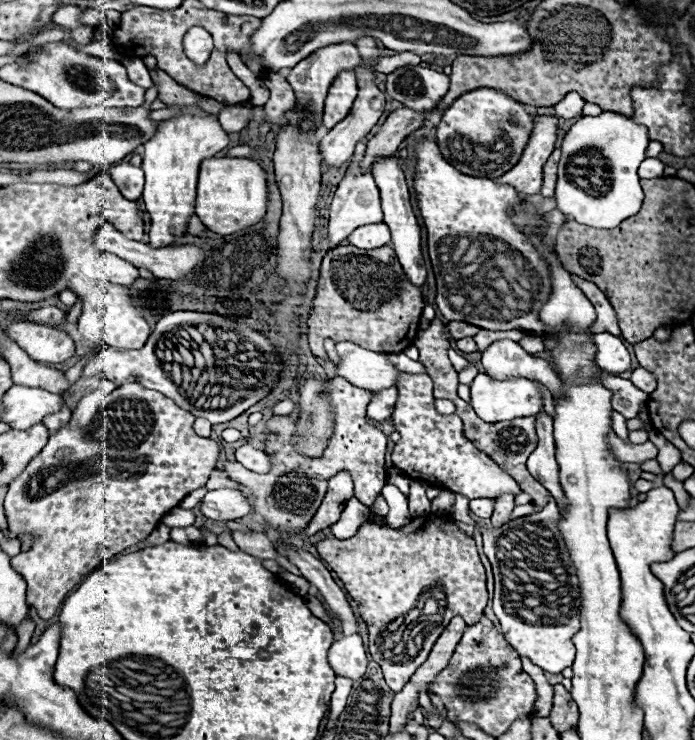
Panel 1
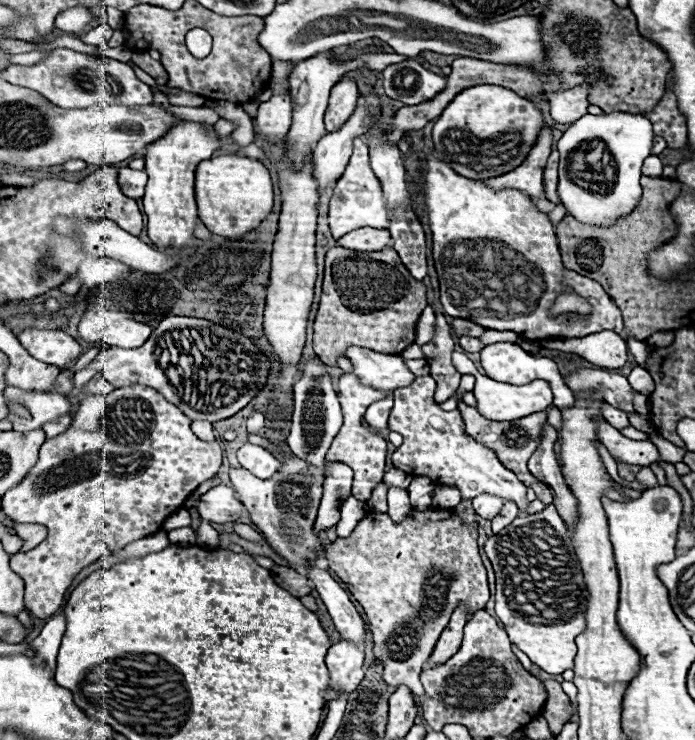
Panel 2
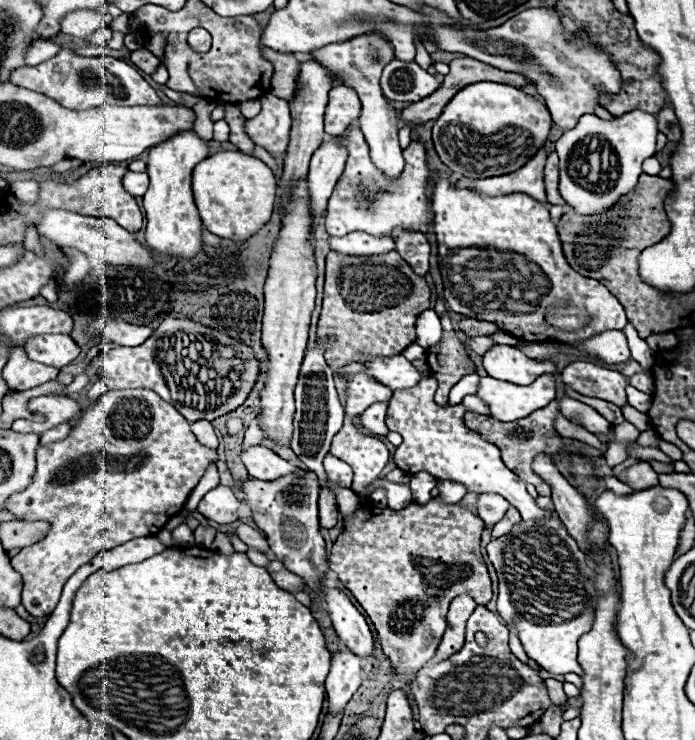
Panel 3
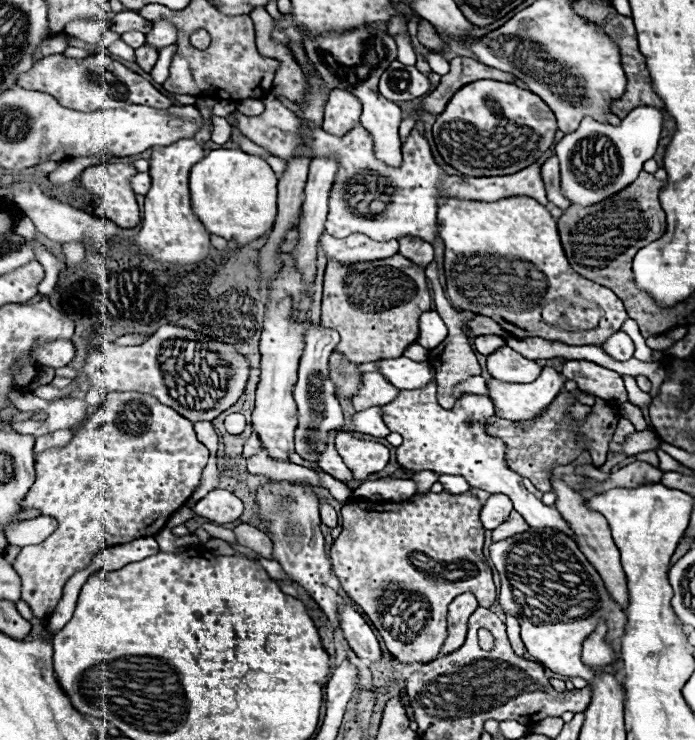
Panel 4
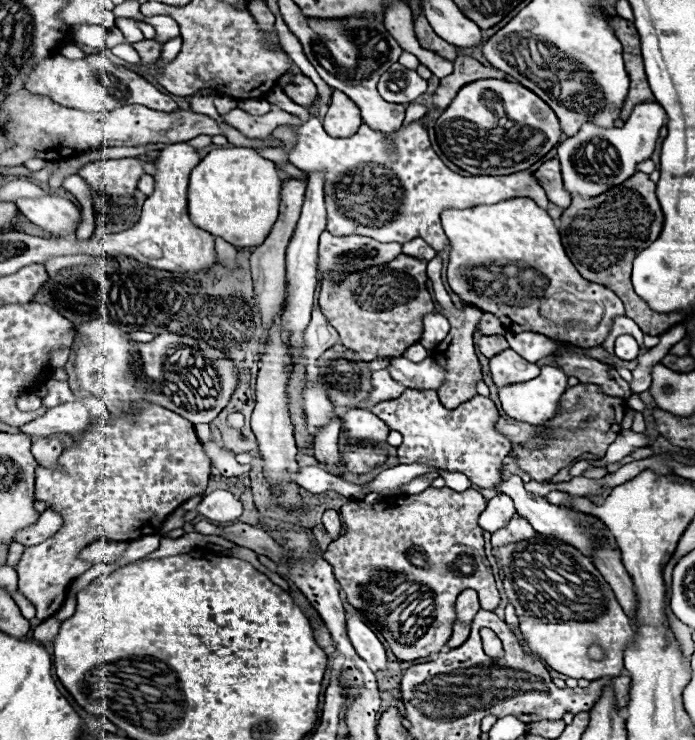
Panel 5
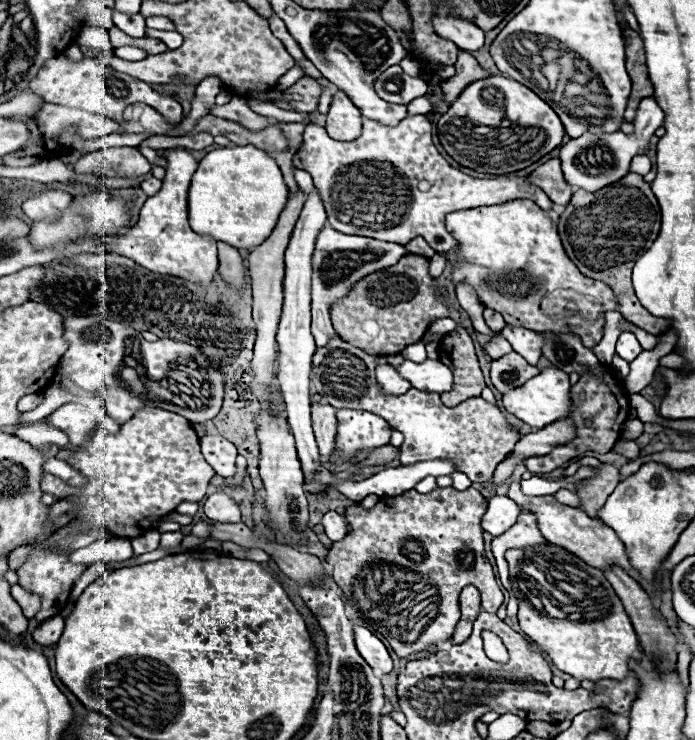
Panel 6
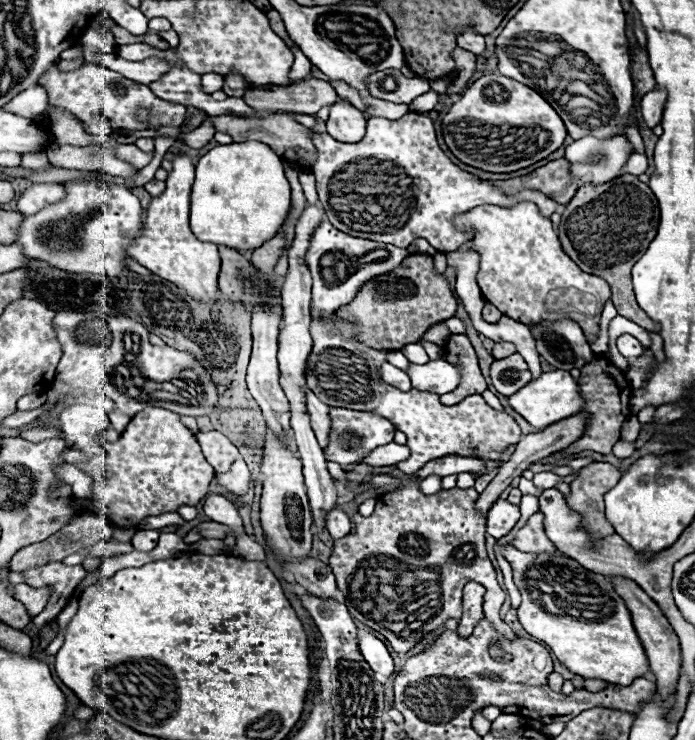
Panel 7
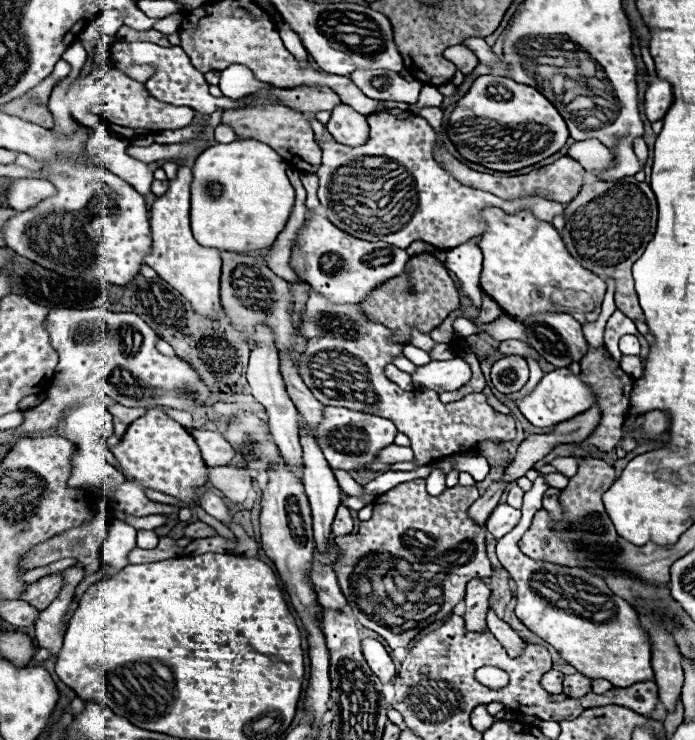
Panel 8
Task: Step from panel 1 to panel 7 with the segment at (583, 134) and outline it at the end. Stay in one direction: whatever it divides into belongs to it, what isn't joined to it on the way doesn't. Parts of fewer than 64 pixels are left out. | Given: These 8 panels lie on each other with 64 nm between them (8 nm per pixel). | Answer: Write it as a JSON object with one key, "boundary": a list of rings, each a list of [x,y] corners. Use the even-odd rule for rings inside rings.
{"boundary":[[[656,88],[652,92],[648,92],[642,102],[640,102],[640,114],[642,114],[642,120],[644,120],[644,126],[646,128],[654,128],[660,124],[662,120],[662,110],[664,110],[664,102],[666,102],[666,94]],[[584,136],[566,146],[564,158],[570,164],[572,176],[580,184],[606,184],[622,174],[632,152],[634,146],[622,136],[612,136],[608,140]]]}

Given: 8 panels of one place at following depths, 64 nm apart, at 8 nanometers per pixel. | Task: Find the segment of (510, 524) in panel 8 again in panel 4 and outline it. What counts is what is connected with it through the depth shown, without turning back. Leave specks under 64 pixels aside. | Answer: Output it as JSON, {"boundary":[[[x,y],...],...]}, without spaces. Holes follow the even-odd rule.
{"boundary":[[[492,494],[482,504],[480,520],[482,520],[482,524],[484,524],[486,530],[494,530],[496,526],[500,526],[508,518],[510,510],[512,510],[512,502],[508,500],[508,496],[504,496],[504,494]]]}

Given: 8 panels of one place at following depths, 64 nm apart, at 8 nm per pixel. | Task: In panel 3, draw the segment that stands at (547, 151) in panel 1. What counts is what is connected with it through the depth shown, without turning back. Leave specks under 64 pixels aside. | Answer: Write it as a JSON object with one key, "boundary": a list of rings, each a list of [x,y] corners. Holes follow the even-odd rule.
{"boundary":[[[540,148],[524,168],[518,168],[512,174],[496,176],[496,178],[480,178],[480,180],[470,180],[462,178],[456,182],[458,188],[470,188],[478,190],[488,196],[500,196],[508,192],[524,192],[540,202],[546,200],[544,194],[544,182],[542,182],[542,170],[546,164],[546,148]]]}

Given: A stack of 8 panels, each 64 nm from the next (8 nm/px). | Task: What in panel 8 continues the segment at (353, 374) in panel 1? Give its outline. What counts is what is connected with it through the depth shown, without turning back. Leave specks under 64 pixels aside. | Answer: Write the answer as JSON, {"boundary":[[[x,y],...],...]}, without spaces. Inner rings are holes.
{"boundary":[[[460,358],[432,360],[430,364],[418,366],[416,372],[412,374],[412,380],[414,380],[414,388],[436,390],[438,394],[452,392],[470,380],[470,368]]]}

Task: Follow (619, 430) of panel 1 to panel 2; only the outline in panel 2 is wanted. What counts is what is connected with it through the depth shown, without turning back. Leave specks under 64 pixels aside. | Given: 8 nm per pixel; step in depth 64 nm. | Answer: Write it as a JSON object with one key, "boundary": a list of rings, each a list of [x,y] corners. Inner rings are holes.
{"boundary":[[[610,404],[602,406],[602,414],[604,414],[606,422],[612,424],[616,430],[624,430],[628,426],[628,416],[624,416],[624,412],[620,412],[618,408],[612,408]]]}

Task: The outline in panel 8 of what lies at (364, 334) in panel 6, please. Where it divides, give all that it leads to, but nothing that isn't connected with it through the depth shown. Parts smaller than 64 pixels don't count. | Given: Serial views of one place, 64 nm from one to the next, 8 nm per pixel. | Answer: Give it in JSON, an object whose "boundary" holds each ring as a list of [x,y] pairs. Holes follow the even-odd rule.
{"boundary":[[[418,254],[408,260],[406,276],[400,274],[384,284],[378,284],[358,306],[368,320],[390,328],[392,342],[408,344],[412,328],[418,332],[430,332],[442,324],[442,320],[446,320],[458,308],[458,304],[458,288],[448,276],[448,270],[432,254]]]}

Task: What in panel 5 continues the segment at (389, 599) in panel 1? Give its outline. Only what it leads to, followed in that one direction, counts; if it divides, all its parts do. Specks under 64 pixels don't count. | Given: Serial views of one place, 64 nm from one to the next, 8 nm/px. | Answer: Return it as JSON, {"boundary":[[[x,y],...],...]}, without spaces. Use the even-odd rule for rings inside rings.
{"boundary":[[[426,488],[420,494],[404,498],[384,498],[374,506],[362,500],[342,506],[340,514],[346,526],[344,534],[338,540],[332,540],[324,558],[332,564],[334,576],[342,584],[350,604],[364,608],[364,584],[368,584],[368,580],[376,580],[380,572],[400,572],[400,576],[420,580],[420,584],[432,588],[432,598],[436,600],[436,620],[428,626],[426,634],[416,640],[416,644],[402,646],[394,641],[388,630],[384,630],[385,639],[398,660],[408,662],[440,652],[452,634],[452,604],[462,590],[476,590],[482,608],[494,610],[498,606],[500,594],[484,554],[484,530],[478,526],[478,516],[484,512],[484,504],[486,500],[482,494],[472,488],[466,492]],[[416,552],[424,554],[428,562],[426,568],[418,568],[410,562],[410,558],[416,558]]]}

